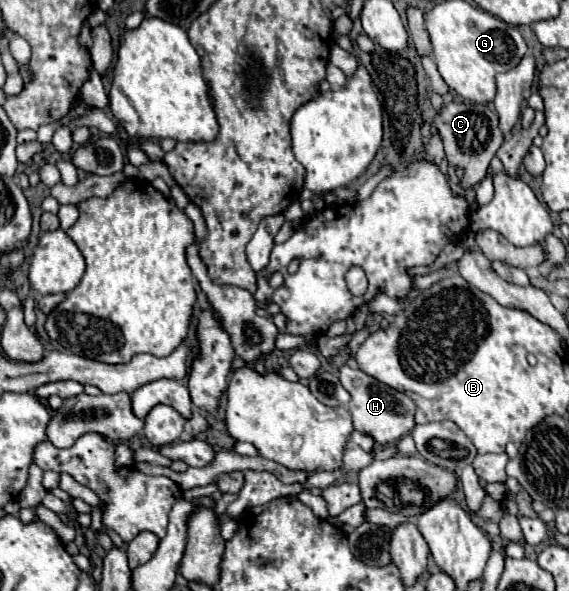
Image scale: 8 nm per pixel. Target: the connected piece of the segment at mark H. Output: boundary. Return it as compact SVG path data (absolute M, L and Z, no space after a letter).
M350 365L340 367L340 383L352 395L350 403L348 403L348 411L352 415L354 427L358 431L370 435L378 445L396 443L396 441L400 441L400 437L404 437L406 433L410 433L414 429L416 405L406 393L400 393L400 391L380 383L378 379L366 375L364 371L352 369Z

